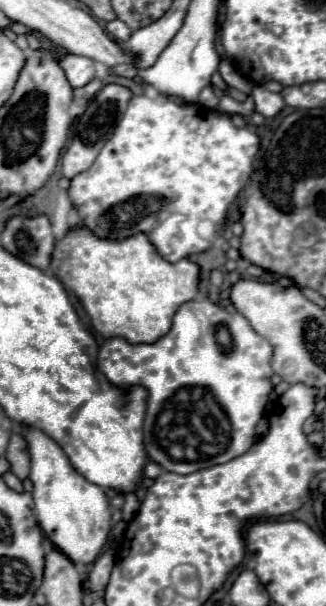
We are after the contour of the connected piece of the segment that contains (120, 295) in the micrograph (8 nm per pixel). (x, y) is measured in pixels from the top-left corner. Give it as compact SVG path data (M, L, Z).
M79 225L55 241L51 271L81 301L93 329L101 337L125 337L133 343L157 341L171 329L175 311L197 293L199 267L181 259L167 263L145 233L127 239L101 239L89 227Z

